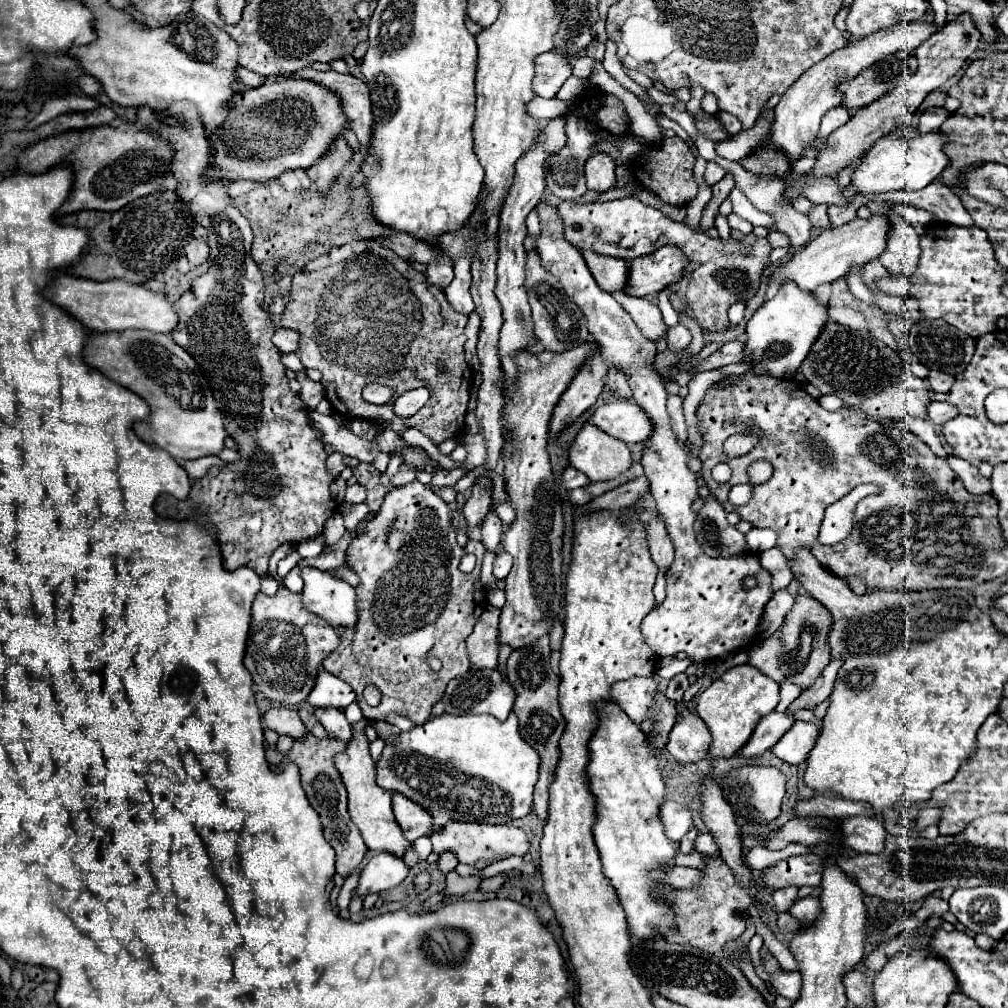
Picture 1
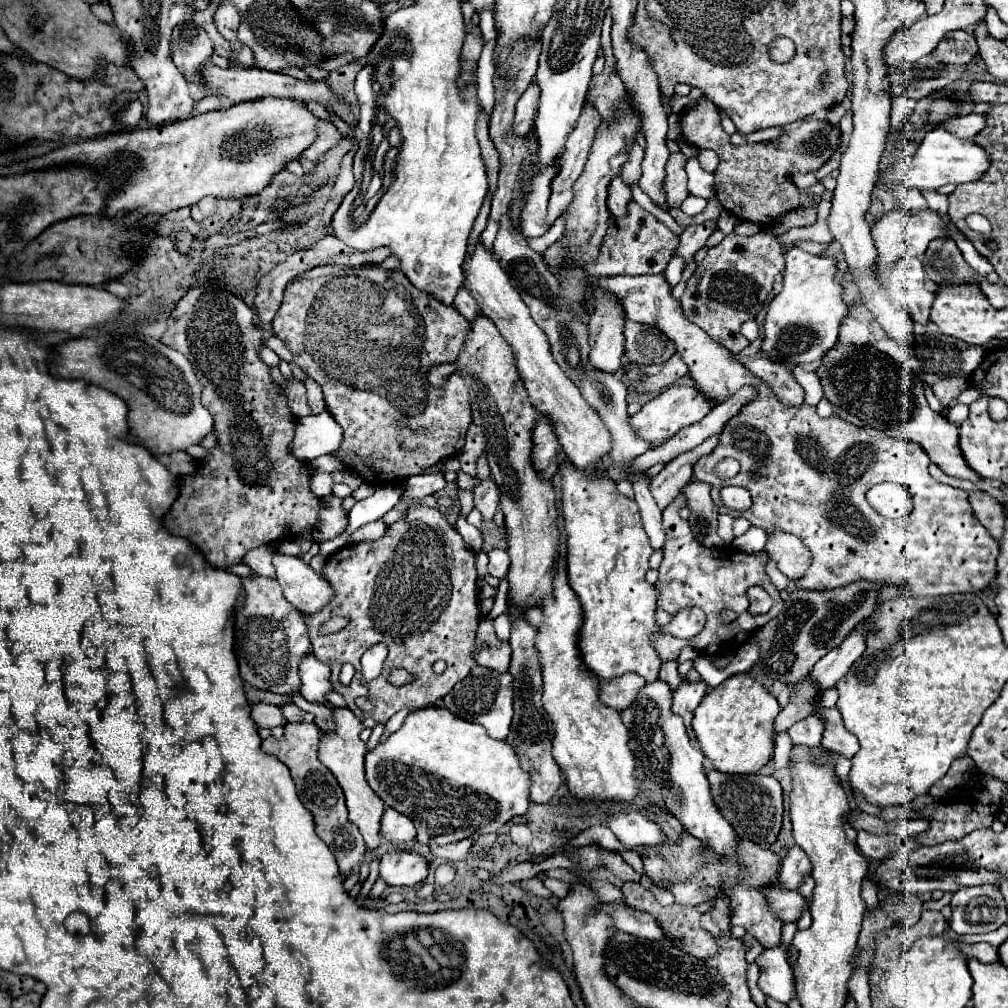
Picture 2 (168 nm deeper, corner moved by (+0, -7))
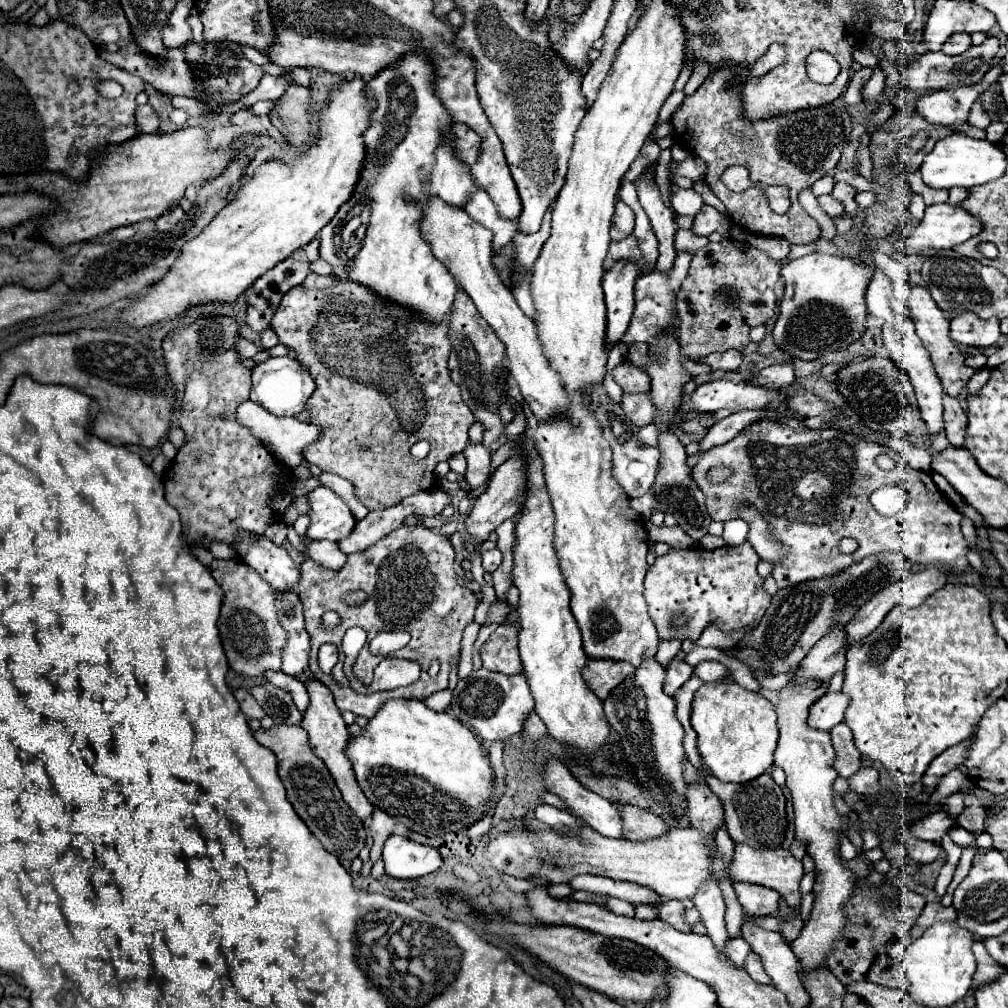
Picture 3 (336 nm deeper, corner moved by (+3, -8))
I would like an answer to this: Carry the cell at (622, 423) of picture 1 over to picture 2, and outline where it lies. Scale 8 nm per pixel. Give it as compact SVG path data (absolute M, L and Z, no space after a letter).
M671 386L665 392L661 392L657 398L653 398L651 402L643 404L643 408L629 416L627 424L635 430L635 434L651 444L661 444L667 438L675 436L681 428L691 426L693 422L699 422L703 416L707 416L711 412L713 404L695 388L695 386Z

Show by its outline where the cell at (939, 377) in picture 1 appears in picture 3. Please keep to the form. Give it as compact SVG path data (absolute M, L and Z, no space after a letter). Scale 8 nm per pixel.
M944 395L944 421L946 421L946 437L948 437L950 445L964 447L968 417L956 397Z

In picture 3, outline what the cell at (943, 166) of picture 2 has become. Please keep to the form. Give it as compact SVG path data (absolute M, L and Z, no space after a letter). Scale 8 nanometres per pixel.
M952 133L944 139L940 139L934 147L932 153L924 157L924 165L920 169L922 179L928 187L938 187L938 189L950 189L950 187L976 187L984 185L988 181L994 181L1002 177L1006 171L1006 159L1004 151L1000 151L998 145L990 143L988 139L972 139L968 135Z

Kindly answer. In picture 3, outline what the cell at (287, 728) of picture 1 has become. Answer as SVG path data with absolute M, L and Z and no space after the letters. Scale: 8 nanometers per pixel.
M236 689L234 697L236 697L240 709L244 711L244 715L248 719L262 719L264 717L264 709L260 709L260 705L256 703L256 699L246 689Z

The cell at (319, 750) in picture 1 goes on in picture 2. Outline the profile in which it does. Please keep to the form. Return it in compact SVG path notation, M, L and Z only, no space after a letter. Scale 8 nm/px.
M287 724L285 726L285 738L283 740L275 740L273 736L263 740L261 748L275 756L277 760L281 760L289 770L291 770L291 778L297 786L297 794L303 802L303 806L313 814L315 818L315 832L317 836L329 846L329 850L333 852L337 864L339 864L339 872L341 876L349 876L351 870L355 866L359 866L363 862L363 854L365 854L365 842L361 838L361 834L357 830L349 830L349 820L347 820L347 806L345 806L345 798L343 798L343 790L337 784L335 776L319 762L317 754L319 754L319 742L321 742L321 732L315 724Z

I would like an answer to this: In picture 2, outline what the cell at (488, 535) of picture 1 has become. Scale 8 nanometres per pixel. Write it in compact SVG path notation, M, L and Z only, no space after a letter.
M491 478L479 482L473 496L475 496L475 508L481 512L483 522L491 522L493 514L499 506L499 490L497 490L495 482Z

